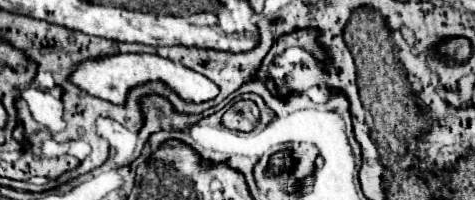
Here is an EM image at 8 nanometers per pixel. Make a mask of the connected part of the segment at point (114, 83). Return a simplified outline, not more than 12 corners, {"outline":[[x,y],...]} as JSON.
{"outline":[[157,55],[81,63],[71,81],[125,105],[133,87],[165,83],[187,103],[211,101],[205,75]]}

